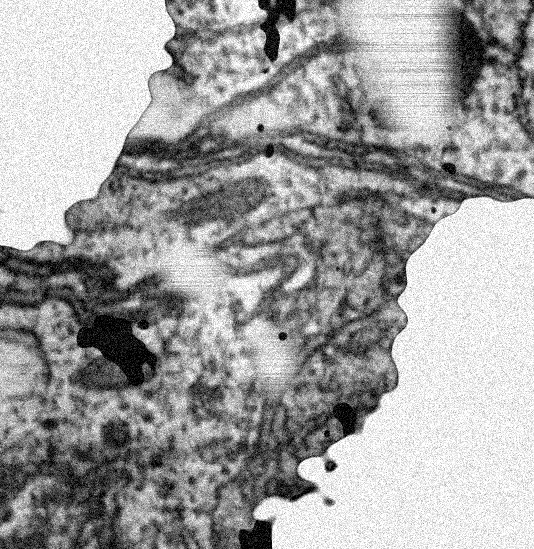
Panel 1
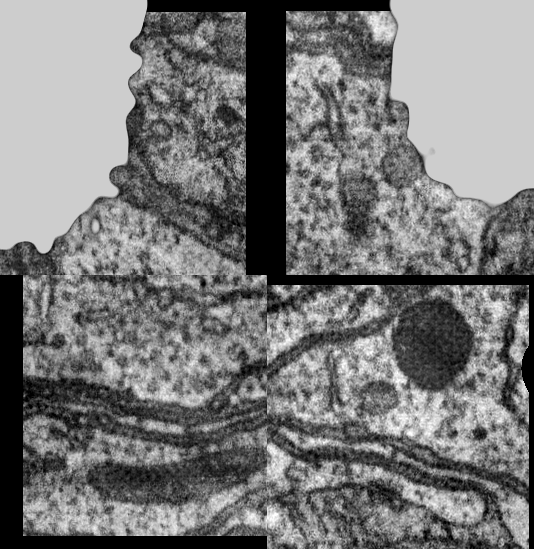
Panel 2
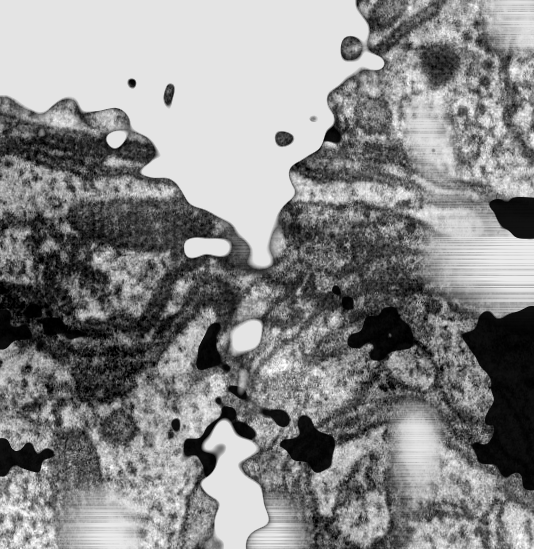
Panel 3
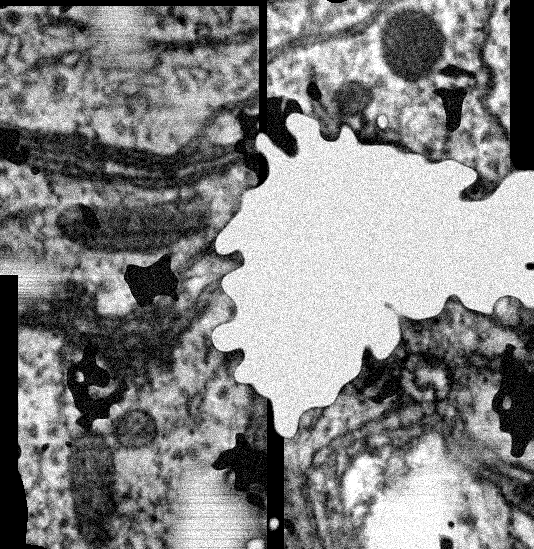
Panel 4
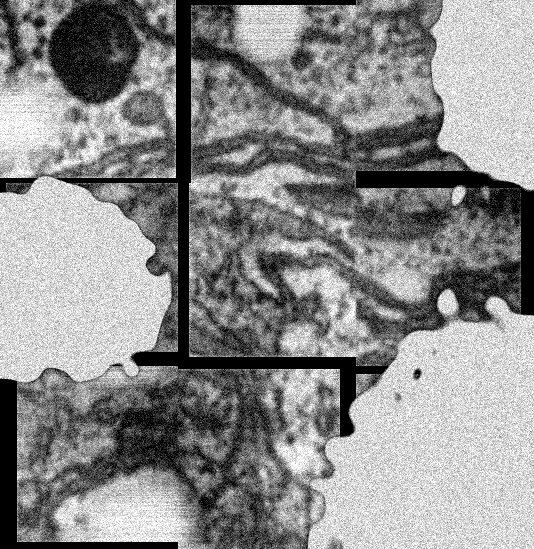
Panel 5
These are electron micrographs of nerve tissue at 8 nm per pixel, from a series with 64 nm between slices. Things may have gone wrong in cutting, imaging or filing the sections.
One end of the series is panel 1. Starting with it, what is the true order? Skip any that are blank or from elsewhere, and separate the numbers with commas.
1, 5, 2, 4, 3

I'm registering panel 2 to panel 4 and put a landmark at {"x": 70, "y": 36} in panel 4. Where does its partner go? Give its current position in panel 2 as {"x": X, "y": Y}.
{"x": 101, "y": 292}

